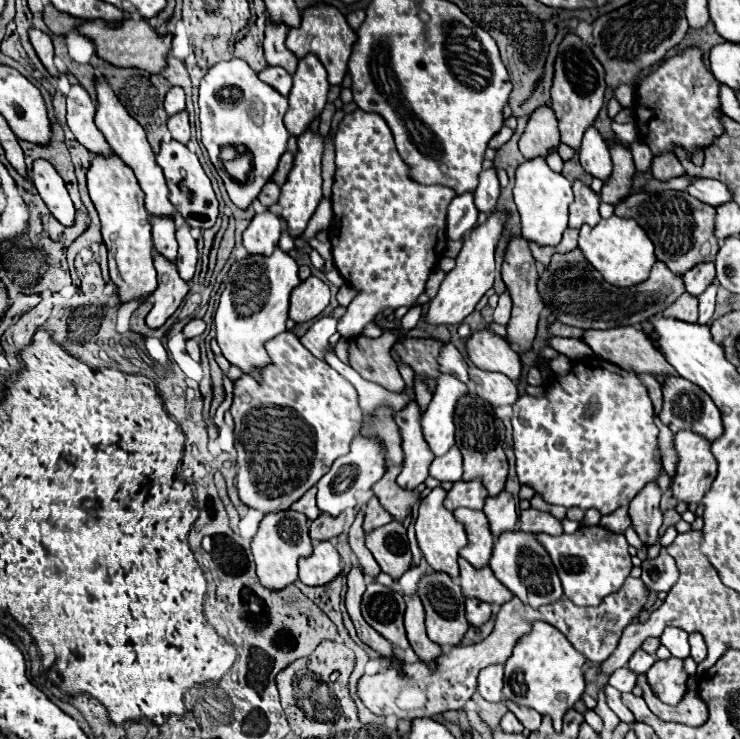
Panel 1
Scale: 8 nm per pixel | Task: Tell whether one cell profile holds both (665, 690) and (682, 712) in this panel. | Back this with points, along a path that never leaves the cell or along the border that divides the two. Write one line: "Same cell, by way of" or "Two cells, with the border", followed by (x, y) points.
Two cells, with the border (645, 674), (652, 692), (655, 692), (657, 699), (660, 699), (664, 704), (669, 704), (670, 706), (679, 704), (687, 692)

